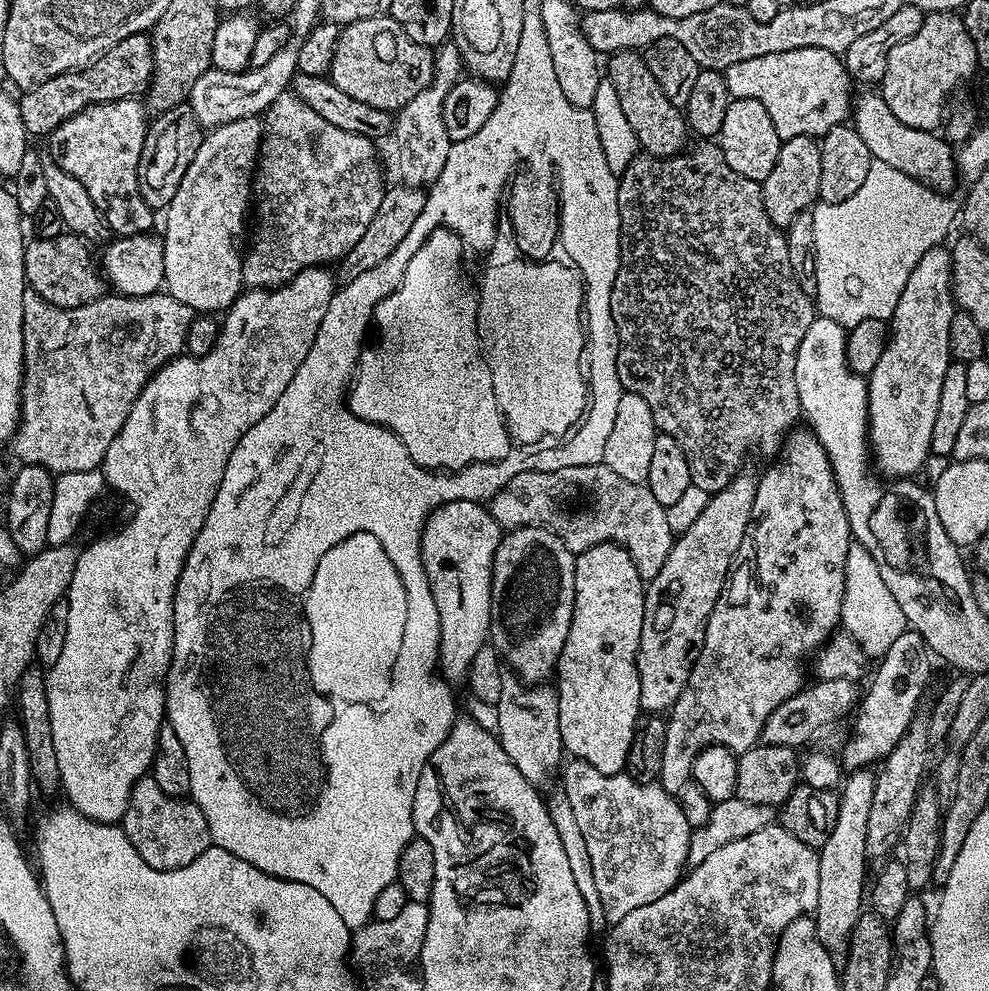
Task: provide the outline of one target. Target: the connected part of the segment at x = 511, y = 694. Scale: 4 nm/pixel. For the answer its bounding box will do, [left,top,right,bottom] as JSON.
[495,674,564,786]

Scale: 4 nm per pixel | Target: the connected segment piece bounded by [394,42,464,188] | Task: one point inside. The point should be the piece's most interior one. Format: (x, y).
(422, 144)

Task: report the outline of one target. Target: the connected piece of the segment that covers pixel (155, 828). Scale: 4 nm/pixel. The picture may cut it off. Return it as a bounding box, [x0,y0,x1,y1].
[122,775,212,870]

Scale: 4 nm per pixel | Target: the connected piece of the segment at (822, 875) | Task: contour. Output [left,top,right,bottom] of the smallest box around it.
[814,770,875,966]

